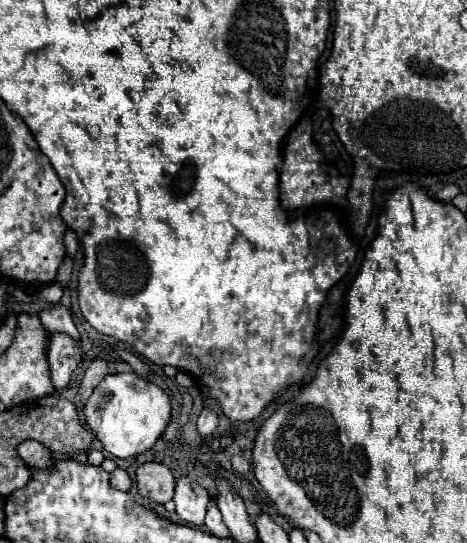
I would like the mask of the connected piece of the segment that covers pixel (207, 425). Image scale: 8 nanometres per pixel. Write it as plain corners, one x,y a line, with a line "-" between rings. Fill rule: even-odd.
204,409
204,411
200,413
200,417
198,417
198,423
196,423
198,433
200,433
202,437
210,437
210,435
214,433
216,425
218,425
218,417
216,417
216,413
212,413
210,409

